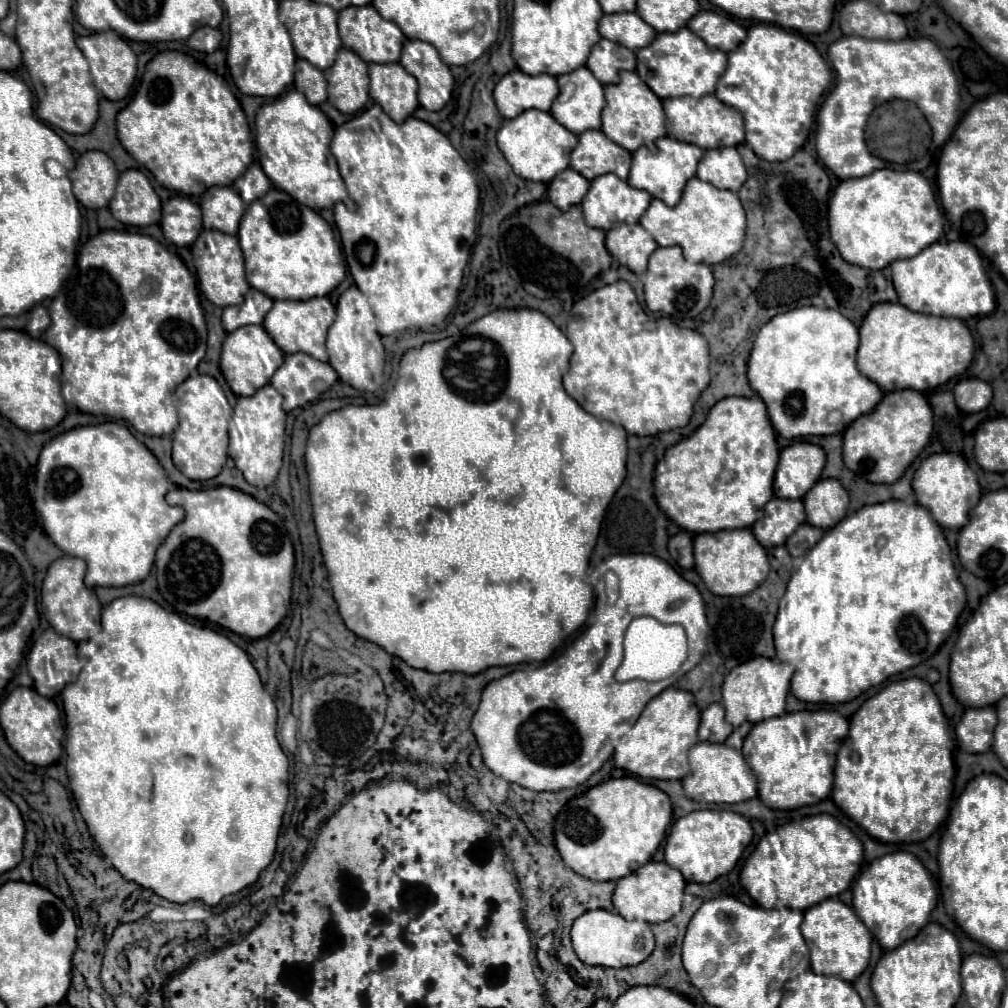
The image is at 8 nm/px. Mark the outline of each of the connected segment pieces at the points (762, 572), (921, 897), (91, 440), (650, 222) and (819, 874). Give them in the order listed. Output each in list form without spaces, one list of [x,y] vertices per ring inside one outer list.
[[[751,529],[701,533],[695,535],[693,547],[695,547],[695,569],[705,581],[707,589],[715,595],[743,597],[757,589],[767,579],[769,573],[767,551],[763,549],[763,545],[759,545],[759,541],[755,541]]]
[[[895,851],[875,859],[853,883],[853,909],[867,929],[871,929],[879,945],[887,951],[915,937],[915,933],[929,923],[935,903],[937,889],[929,871],[915,855],[907,851]]]
[[[109,421],[75,427],[45,444],[37,463],[35,509],[41,513],[47,537],[65,555],[79,557],[87,563],[87,587],[123,587],[141,583],[149,575],[157,547],[165,541],[171,529],[185,519],[181,507],[173,507],[165,501],[167,491],[169,479],[155,455],[137,441],[125,425]]]
[[[697,177],[687,183],[677,207],[667,207],[663,201],[653,199],[639,223],[655,237],[659,247],[679,245],[687,261],[705,263],[709,267],[737,257],[745,241],[745,209],[737,193],[721,191]]]
[[[821,813],[821,815],[791,821],[763,835],[755,851],[745,861],[739,879],[741,879],[741,885],[749,891],[749,895],[765,909],[805,911],[811,905],[817,905],[819,901],[825,901],[829,897],[843,893],[851,885],[855,875],[859,873],[861,863],[863,863],[861,841],[851,833],[849,827],[841,825],[833,815]]]

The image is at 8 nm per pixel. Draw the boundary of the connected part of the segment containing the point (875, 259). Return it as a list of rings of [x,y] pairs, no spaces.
[[[879,169],[871,175],[845,179],[829,199],[829,233],[841,257],[865,269],[885,269],[897,259],[915,257],[943,233],[943,213],[921,173]]]

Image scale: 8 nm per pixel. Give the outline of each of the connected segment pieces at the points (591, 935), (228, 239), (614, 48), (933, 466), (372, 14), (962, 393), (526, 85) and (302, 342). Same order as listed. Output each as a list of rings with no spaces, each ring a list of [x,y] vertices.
[[[595,909],[575,919],[571,929],[571,941],[577,957],[585,965],[601,967],[631,967],[643,963],[655,949],[651,925],[647,921],[627,921],[619,913]]]
[[[203,231],[199,235],[199,241],[195,241],[195,245],[191,247],[191,253],[193,253],[193,265],[197,271],[199,289],[203,291],[203,295],[217,307],[239,305],[239,301],[243,301],[245,293],[251,287],[245,279],[243,253],[241,253],[237,237],[219,233],[219,231]]]
[[[601,39],[587,59],[587,69],[603,81],[603,85],[619,83],[619,71],[633,71],[635,69],[635,51],[613,43],[609,39]]]
[[[941,453],[923,459],[913,477],[913,491],[917,503],[929,509],[933,519],[945,529],[961,529],[963,525],[967,525],[969,511],[981,499],[981,487],[975,471],[957,453]]]
[[[373,5],[347,7],[339,11],[339,35],[343,45],[353,53],[357,53],[367,63],[397,63],[405,39],[401,29],[393,21],[383,19]]]
[[[965,379],[955,385],[953,395],[963,413],[979,413],[991,401],[991,387],[981,379]]]
[[[519,69],[507,73],[495,87],[493,99],[503,119],[513,119],[527,109],[549,111],[557,85],[551,75],[527,75]]]
[[[313,297],[307,301],[273,301],[273,307],[267,313],[263,327],[285,355],[305,353],[309,357],[315,357],[317,361],[327,361],[325,337],[333,321],[335,307],[331,305],[331,301],[327,297]]]

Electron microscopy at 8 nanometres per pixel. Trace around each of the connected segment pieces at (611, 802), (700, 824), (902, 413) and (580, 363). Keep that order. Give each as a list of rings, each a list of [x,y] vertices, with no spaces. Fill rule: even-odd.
[[[633,777],[609,779],[571,799],[555,821],[555,845],[567,867],[593,881],[617,881],[651,861],[671,823],[671,801],[661,789]]]
[[[723,809],[693,811],[677,819],[665,843],[665,863],[679,869],[685,881],[711,883],[721,875],[727,875],[743,855],[743,849],[753,841],[753,829],[749,819],[739,813]]]
[[[913,389],[887,393],[873,413],[853,421],[843,431],[843,461],[855,475],[871,483],[895,483],[923,451],[933,433],[933,411],[927,399]],[[901,459],[901,469],[899,469]]]
[[[617,281],[613,285],[605,285],[597,291],[593,291],[591,295],[587,295],[585,299],[577,301],[571,309],[571,317],[569,317],[569,323],[567,323],[567,339],[573,343],[573,355],[571,355],[571,367],[569,371],[563,375],[563,387],[565,391],[591,415],[595,415],[597,419],[601,421],[609,421],[609,423],[619,423],[627,433],[631,435],[637,435],[637,437],[645,437],[645,435],[657,435],[657,433],[663,433],[663,431],[671,431],[671,429],[677,429],[677,427],[685,427],[693,415],[693,405],[695,401],[699,399],[701,391],[709,385],[709,347],[707,347],[707,341],[697,333],[697,331],[691,331],[691,329],[679,329],[675,323],[667,321],[665,317],[661,319],[653,319],[649,317],[641,305],[637,303],[637,297],[631,289],[631,285],[627,281]]]

